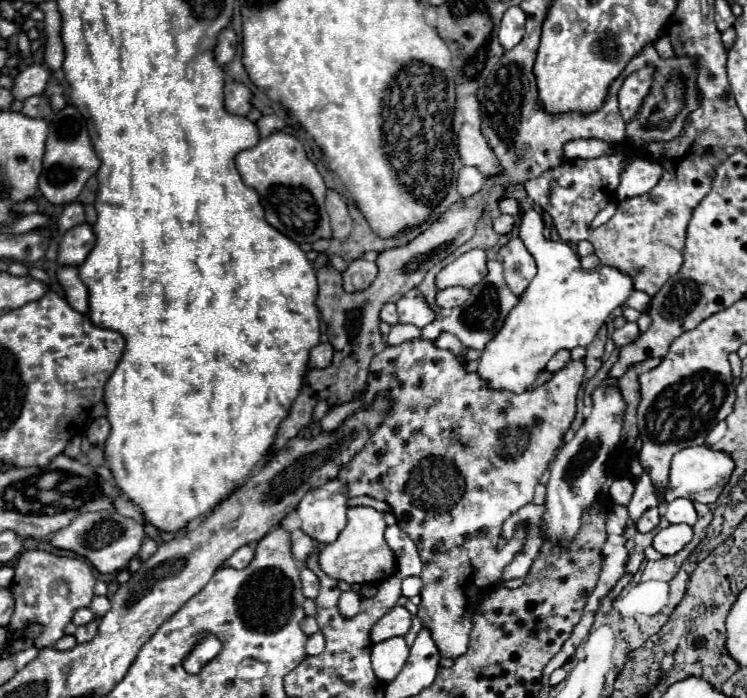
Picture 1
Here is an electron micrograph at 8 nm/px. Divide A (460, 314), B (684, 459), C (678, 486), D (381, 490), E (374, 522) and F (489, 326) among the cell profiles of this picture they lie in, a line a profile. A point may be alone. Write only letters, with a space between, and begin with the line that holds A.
A F
B C
D
E

